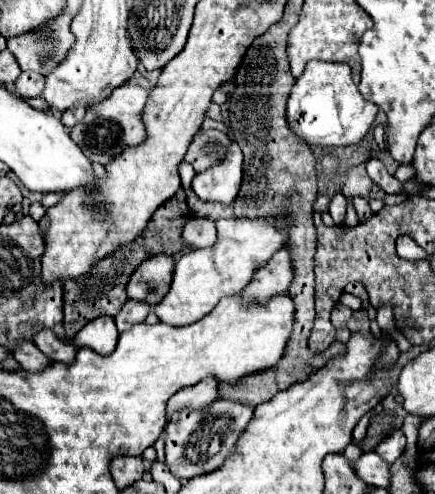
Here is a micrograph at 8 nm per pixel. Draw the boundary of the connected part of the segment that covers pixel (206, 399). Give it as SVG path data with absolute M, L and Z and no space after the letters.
M201 381L193 387L185 387L167 401L167 417L183 409L205 409L217 399L217 381Z

